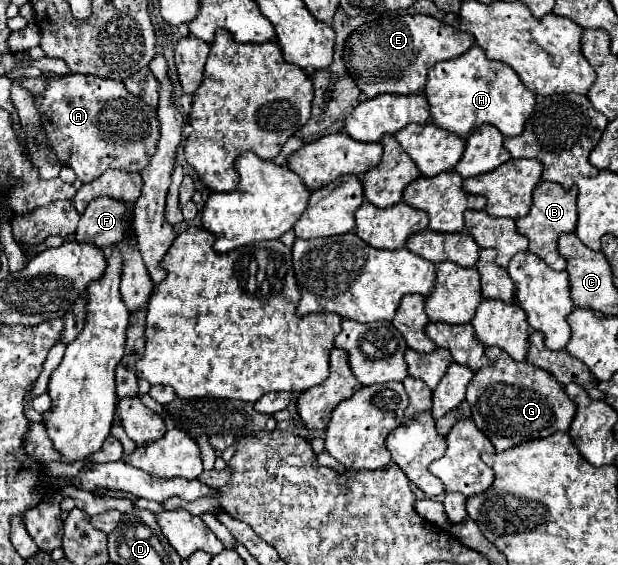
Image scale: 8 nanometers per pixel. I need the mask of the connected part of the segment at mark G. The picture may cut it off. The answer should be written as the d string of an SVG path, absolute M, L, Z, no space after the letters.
M487 347L485 353L493 359L493 365L475 373L467 387L467 403L471 405L475 425L489 437L497 453L571 427L575 403L567 397L551 373L531 365L529 361L513 361L499 347Z

